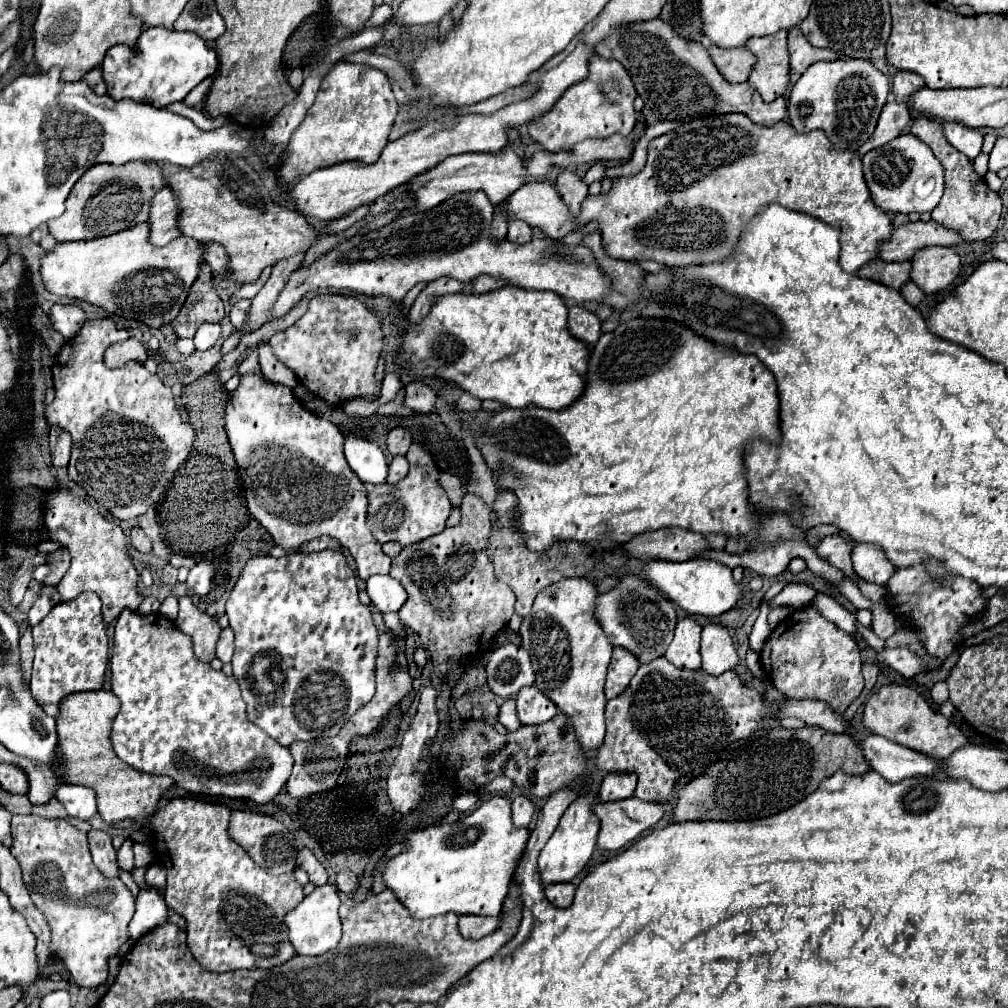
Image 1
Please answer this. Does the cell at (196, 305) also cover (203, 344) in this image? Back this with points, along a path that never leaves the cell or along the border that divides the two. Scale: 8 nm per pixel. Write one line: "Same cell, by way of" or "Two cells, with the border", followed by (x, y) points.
Two cells, with the border (193, 339), (195, 337), (195, 334), (197, 333), (197, 330), (204, 323), (221, 323)

